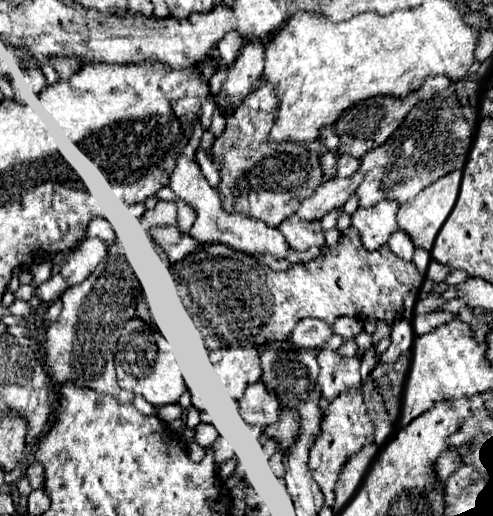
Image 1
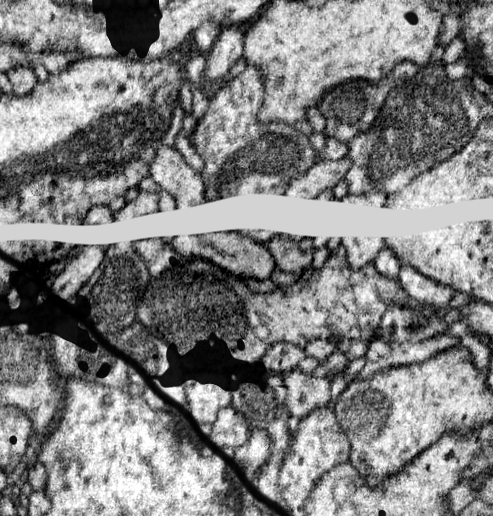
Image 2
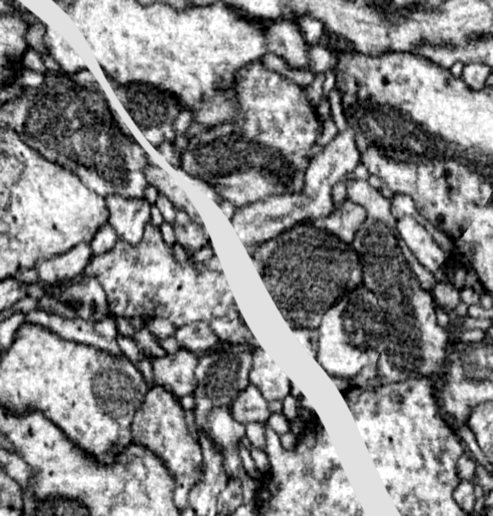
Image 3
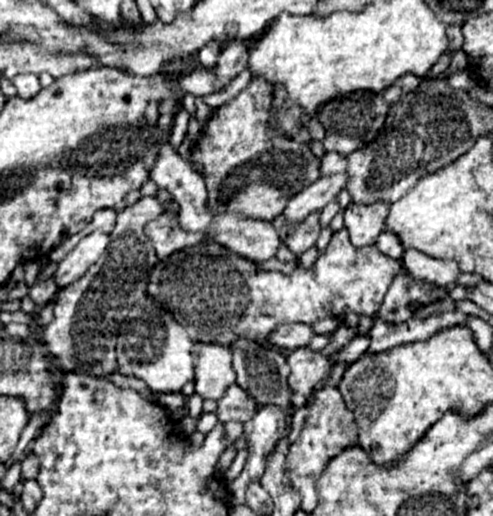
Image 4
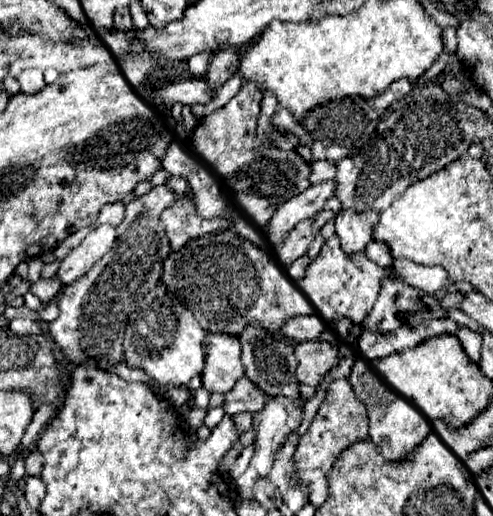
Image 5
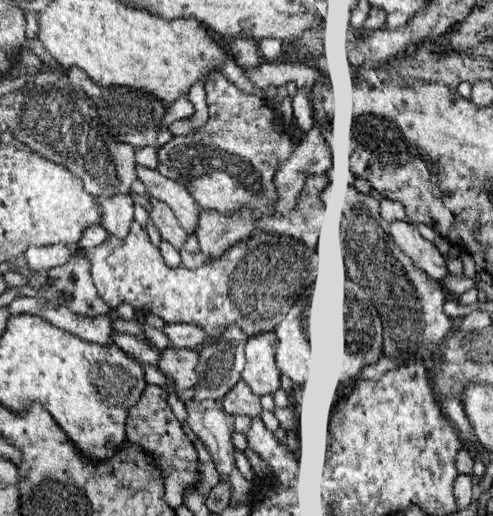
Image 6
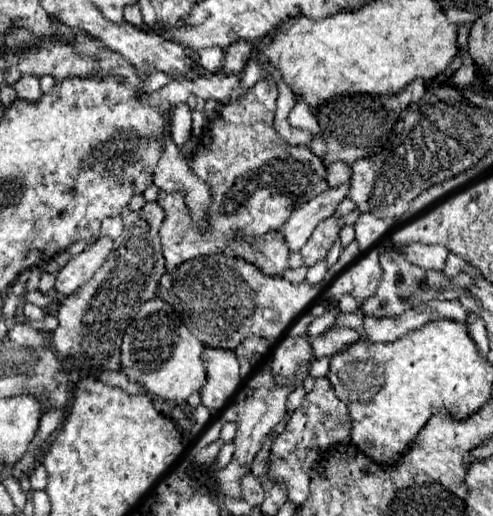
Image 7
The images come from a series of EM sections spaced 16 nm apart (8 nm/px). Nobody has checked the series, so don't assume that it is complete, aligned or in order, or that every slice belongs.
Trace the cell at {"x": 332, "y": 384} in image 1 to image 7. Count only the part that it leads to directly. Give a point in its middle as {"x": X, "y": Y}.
{"x": 290, "y": 353}

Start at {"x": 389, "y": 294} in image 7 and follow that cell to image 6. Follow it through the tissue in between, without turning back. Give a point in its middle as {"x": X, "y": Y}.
{"x": 69, "y": 286}

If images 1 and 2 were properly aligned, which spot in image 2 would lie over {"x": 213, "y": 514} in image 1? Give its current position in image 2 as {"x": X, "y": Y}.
{"x": 223, "y": 509}

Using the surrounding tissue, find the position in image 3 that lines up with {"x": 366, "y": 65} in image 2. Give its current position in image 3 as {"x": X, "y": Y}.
{"x": 132, "y": 70}

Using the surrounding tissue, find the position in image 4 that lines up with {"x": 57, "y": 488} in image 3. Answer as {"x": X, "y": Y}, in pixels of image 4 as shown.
{"x": 430, "y": 488}

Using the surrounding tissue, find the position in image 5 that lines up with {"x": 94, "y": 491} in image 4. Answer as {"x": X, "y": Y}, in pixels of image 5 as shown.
{"x": 98, "y": 488}

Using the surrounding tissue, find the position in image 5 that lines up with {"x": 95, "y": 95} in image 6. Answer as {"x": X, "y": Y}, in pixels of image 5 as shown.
{"x": 381, "y": 106}

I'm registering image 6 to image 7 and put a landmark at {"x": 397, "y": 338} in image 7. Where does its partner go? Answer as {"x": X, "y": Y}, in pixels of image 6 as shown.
{"x": 76, "y": 336}

